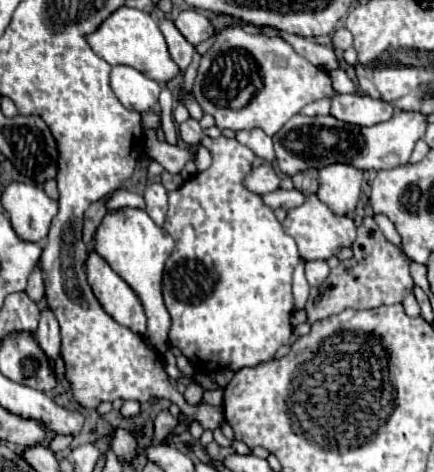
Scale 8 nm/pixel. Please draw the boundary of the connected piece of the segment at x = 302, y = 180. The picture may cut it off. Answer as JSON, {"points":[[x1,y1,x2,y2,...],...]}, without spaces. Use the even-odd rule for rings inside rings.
{"points":[[304,170,300,174,292,176,294,188,302,190,306,194,314,194,318,190,318,170]]}

